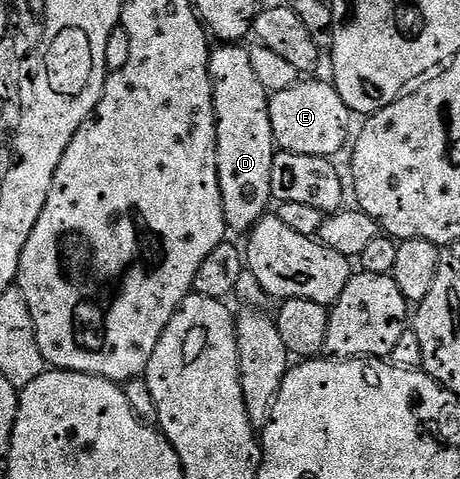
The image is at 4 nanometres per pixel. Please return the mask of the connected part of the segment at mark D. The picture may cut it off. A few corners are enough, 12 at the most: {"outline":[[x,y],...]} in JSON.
{"outline":[[249,49],[210,52],[226,226],[270,212],[269,98]]}

